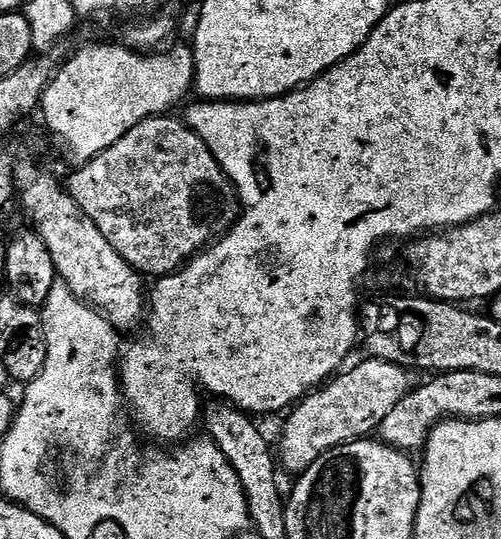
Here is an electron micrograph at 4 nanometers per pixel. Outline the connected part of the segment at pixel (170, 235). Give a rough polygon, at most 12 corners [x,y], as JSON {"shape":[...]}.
{"shape":[[171,116],[65,188],[137,272],[226,233],[225,171]]}

